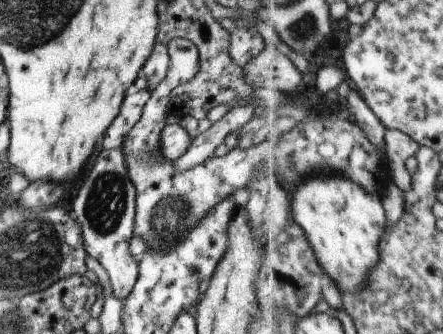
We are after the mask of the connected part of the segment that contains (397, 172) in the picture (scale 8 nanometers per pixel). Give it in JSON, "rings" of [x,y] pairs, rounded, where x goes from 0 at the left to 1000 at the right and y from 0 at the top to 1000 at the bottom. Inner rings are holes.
{"rings":[[[876,389],[871,398],[874,449],[871,470],[878,476],[878,509],[885,545],[910,575],[926,572],[930,560],[932,524],[916,506],[916,482],[926,470],[937,470],[948,452],[948,428],[930,416],[903,389]]]}

